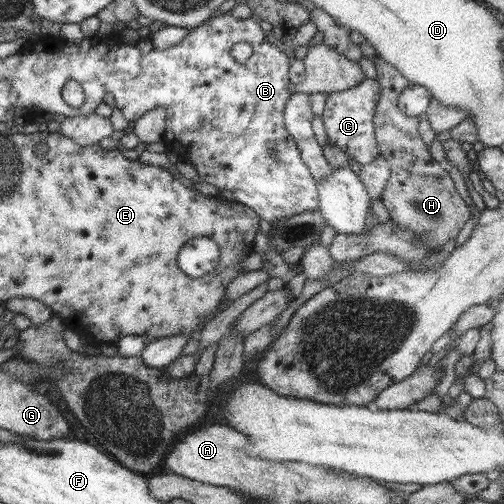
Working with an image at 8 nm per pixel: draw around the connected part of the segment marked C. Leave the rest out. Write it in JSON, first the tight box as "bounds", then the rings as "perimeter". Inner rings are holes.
{"bounds":[320,77,381,166],"perimeter":[[[365,77],[349,89],[328,94],[320,114],[329,144],[345,152],[348,158],[355,160],[360,166],[369,164],[379,154],[373,128],[373,113],[379,101],[380,90],[381,86],[376,79]]]}

